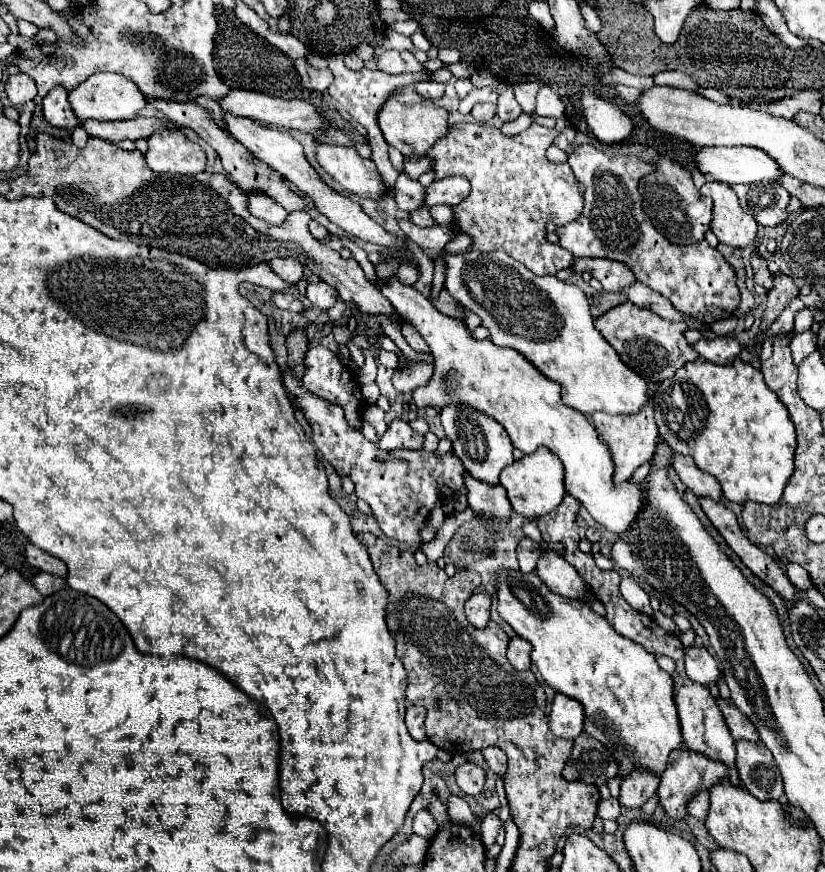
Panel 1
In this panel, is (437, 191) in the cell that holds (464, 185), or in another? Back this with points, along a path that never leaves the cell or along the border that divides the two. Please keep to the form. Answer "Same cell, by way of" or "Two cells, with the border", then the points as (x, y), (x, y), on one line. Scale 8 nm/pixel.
Same cell, by way of (440, 188)

